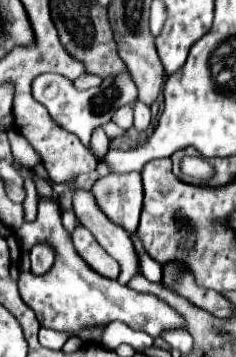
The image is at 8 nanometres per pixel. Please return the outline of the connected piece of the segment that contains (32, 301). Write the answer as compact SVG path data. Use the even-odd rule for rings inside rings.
M44 198L38 204L38 218L26 222L16 231L22 251L29 251L36 242L50 242L56 248L56 262L44 276L34 276L30 272L20 272L18 290L26 306L30 306L38 322L46 328L76 334L86 328L106 326L112 320L128 324L132 330L142 330L152 338L162 336L166 330L186 330L184 318L164 300L154 294L142 294L130 290L128 286L108 280L94 272L74 250L60 218L60 204L56 200Z

